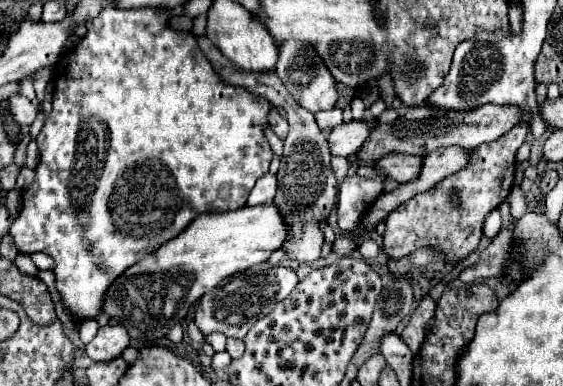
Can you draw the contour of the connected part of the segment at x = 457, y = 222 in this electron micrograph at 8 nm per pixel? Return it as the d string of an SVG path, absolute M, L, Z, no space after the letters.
M521 119L517 123L517 127L509 129L509 133L503 133L497 141L491 143L483 143L477 149L473 149L467 165L445 177L441 183L437 183L433 189L409 199L405 205L399 205L393 213L389 213L389 217L385 219L387 231L383 235L383 251L389 259L401 259L407 257L409 253L413 253L419 247L437 247L445 253L447 261L459 261L465 259L469 253L473 253L473 249L479 245L479 239L483 235L483 221L485 217L497 209L507 195L511 193L513 187L513 179L515 179L515 153L521 147L521 143L527 137L527 123Z

